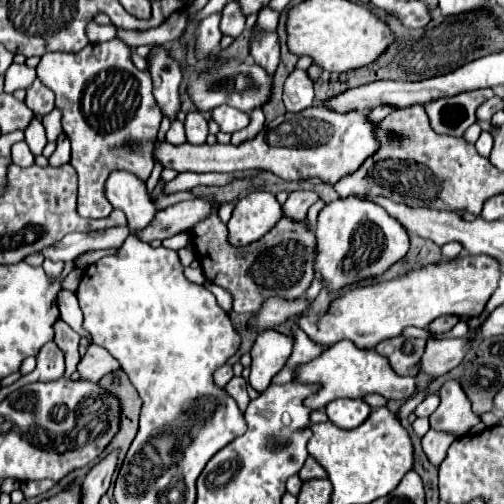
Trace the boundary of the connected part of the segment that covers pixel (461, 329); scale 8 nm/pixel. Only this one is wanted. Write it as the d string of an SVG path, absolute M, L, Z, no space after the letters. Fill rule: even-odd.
M462 319L449 331L443 334L435 333L433 338L443 339L443 338L455 338L455 337L464 337L468 333L468 324L467 321Z

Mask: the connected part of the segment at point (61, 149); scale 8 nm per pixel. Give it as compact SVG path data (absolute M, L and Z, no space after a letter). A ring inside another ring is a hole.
M59 134L59 138L55 140L55 144L57 144L57 148L55 148L55 152L51 154L49 164L51 164L51 166L67 164L67 162L69 162L69 140L67 140L67 136L65 136L65 134Z

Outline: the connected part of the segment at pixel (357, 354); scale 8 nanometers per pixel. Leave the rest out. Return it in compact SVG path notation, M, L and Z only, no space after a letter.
M341 340L329 346L321 356L313 358L307 364L297 364L293 380L301 384L321 386L315 394L305 398L305 406L311 410L319 410L337 398L363 398L365 394L373 392L387 400L407 400L415 390L415 378L397 376L383 356L379 356L375 350L359 350L351 340Z

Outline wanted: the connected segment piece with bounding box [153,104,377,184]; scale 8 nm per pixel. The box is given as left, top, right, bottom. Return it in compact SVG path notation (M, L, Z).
M311 106L301 112L287 112L273 122L265 124L263 130L239 146L235 144L179 144L153 142L153 158L163 168L175 172L235 172L261 168L273 172L283 180L307 180L319 178L325 184L335 184L339 178L355 172L361 162L377 150L377 140L373 136L375 124L365 118L363 112L337 114L333 110Z

